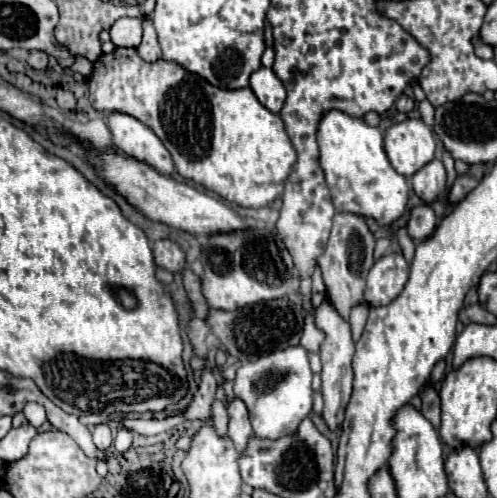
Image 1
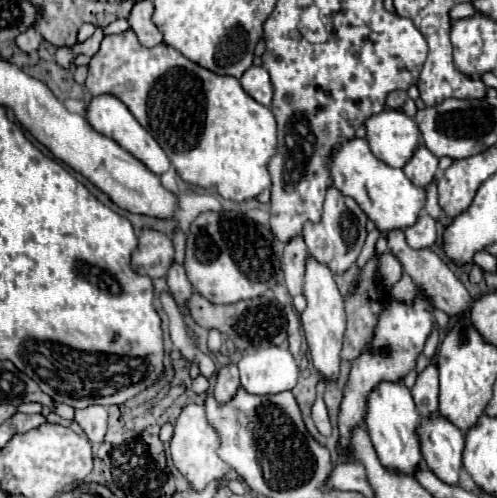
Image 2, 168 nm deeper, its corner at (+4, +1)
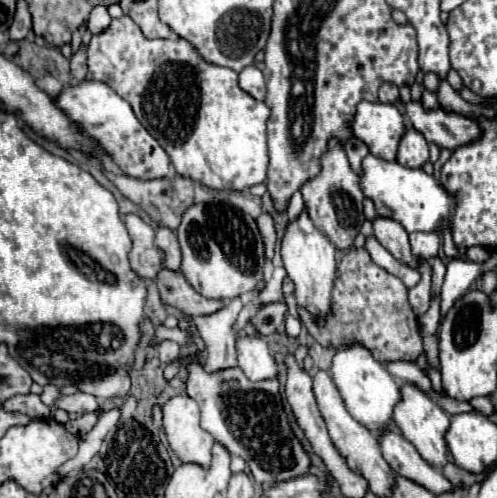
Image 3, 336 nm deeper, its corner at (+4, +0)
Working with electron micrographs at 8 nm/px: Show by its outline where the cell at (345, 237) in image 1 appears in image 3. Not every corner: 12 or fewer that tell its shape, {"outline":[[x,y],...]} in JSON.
{"outline":[[330,139],[302,185],[316,227],[350,249],[364,223],[360,177]]}

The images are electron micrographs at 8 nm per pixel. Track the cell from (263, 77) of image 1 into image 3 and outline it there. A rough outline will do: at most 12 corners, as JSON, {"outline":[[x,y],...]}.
{"outline":[[256,65],[240,73],[240,87],[254,99],[264,101],[266,83]]}

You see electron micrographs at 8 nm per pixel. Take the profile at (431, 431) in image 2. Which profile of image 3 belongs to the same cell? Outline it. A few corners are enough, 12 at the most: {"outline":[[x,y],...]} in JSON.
{"outline":[[400,383],[396,427],[424,461],[444,467],[450,417],[412,383]]}

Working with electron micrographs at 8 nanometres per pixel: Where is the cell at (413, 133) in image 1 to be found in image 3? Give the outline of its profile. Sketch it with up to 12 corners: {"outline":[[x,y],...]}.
{"outline":[[362,101],[352,135],[394,161],[406,127],[390,103]]}

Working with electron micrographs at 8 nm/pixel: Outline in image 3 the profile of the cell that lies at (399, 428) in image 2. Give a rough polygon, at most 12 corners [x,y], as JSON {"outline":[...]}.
{"outline":[[364,345],[332,357],[346,409],[372,433],[388,427],[398,383]]}

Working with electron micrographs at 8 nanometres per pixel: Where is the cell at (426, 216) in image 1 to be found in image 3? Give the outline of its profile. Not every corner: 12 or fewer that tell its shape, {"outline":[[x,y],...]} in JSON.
{"outline":[[410,233],[414,255],[432,259],[440,251],[438,233]]}

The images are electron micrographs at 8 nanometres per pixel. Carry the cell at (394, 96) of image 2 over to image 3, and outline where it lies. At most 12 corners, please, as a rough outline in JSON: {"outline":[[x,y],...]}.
{"outline":[[382,83],[378,97],[382,103],[398,101],[398,87]]}

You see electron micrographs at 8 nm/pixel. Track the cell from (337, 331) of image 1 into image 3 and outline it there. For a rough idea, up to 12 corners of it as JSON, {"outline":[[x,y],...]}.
{"outline":[[306,205],[280,253],[298,305],[330,313],[336,247]]}

